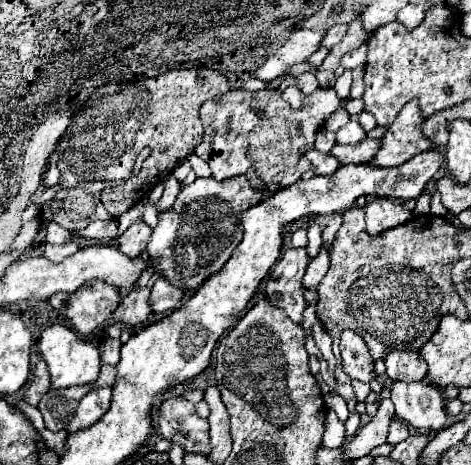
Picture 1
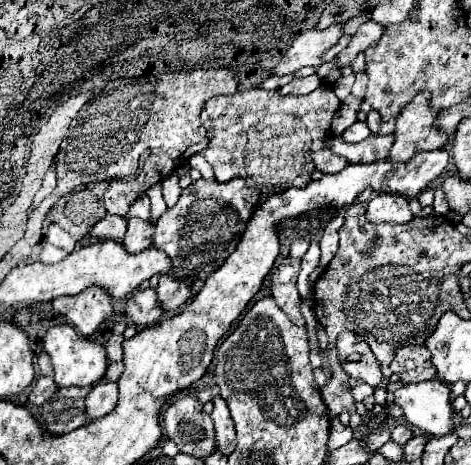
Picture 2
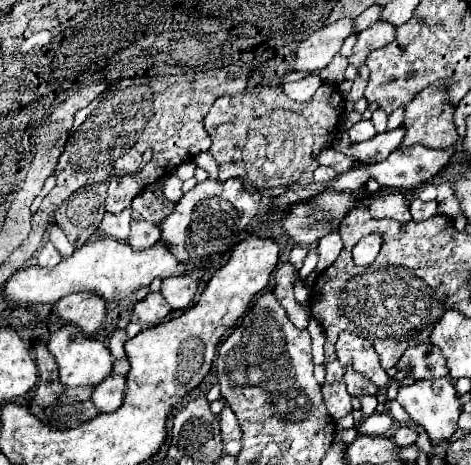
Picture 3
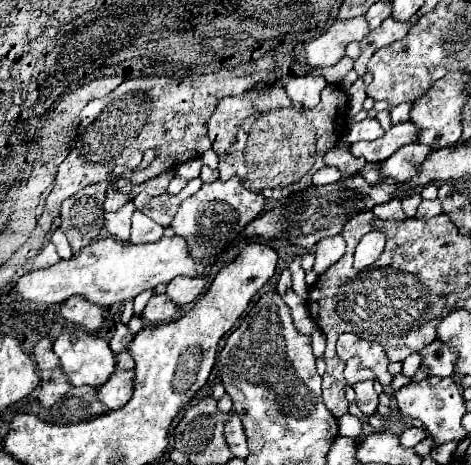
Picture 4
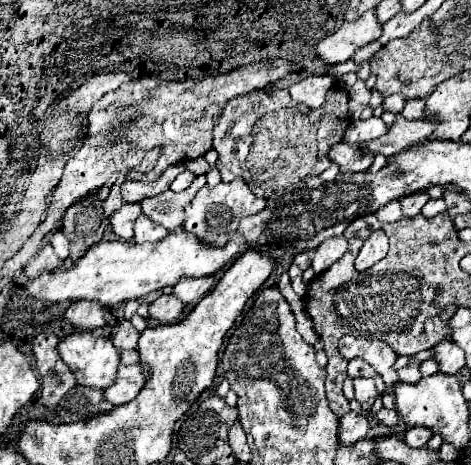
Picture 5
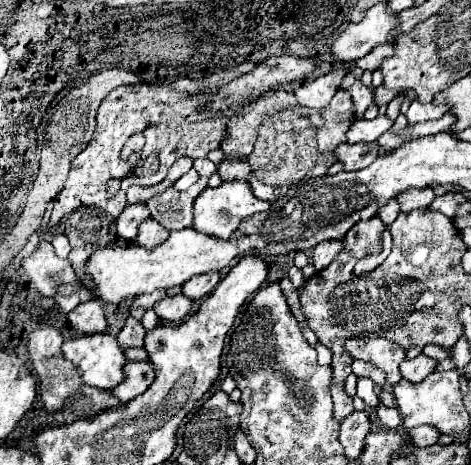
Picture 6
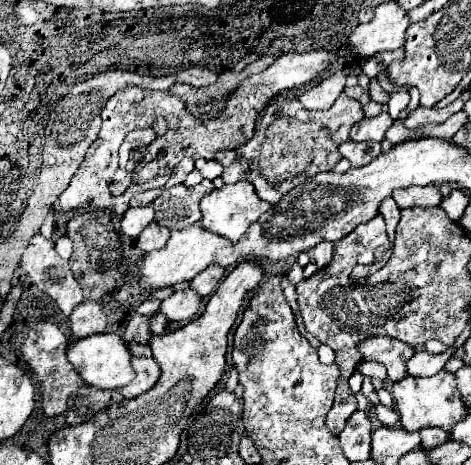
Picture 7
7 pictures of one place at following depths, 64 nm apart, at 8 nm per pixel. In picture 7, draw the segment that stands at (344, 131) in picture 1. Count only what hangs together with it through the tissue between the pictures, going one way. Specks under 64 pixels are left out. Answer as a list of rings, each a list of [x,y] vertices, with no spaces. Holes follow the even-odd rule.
[[[382,112],[376,118],[364,118],[350,130],[350,140],[352,142],[368,142],[368,140],[382,142],[384,140],[384,132],[390,126],[392,126],[392,118],[390,118],[388,112]]]

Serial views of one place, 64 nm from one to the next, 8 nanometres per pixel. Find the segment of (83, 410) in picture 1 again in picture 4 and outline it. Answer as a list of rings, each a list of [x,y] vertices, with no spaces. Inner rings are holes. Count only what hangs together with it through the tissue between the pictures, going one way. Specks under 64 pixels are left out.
[[[116,370],[108,382],[104,382],[98,388],[98,400],[108,408],[108,410],[118,410],[122,408],[130,396],[132,396],[132,380],[134,380],[134,370]]]

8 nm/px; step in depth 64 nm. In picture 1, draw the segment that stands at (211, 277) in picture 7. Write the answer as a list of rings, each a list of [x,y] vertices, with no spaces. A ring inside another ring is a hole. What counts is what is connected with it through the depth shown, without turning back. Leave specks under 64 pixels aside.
[[[160,276],[150,292],[150,308],[152,312],[158,312],[158,314],[172,312],[182,300],[182,296],[184,292],[180,288],[172,288],[172,284],[168,284],[168,280]]]

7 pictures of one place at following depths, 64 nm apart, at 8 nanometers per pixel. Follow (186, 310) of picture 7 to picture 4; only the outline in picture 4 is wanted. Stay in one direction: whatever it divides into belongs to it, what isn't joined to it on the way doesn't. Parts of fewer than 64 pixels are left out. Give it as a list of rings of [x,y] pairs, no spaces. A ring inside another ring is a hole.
[[[152,294],[152,298],[148,300],[144,312],[140,314],[140,318],[146,324],[154,326],[154,324],[162,324],[162,322],[174,320],[176,314],[178,314],[178,306],[172,304],[166,294]]]

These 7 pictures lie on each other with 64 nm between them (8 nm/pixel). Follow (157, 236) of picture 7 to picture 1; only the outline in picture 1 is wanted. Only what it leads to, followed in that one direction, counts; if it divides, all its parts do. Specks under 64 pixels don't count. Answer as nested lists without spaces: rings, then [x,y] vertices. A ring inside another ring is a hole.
[[[136,222],[118,238],[118,250],[130,258],[136,258],[146,248],[150,234],[152,228],[148,228],[144,222]]]

